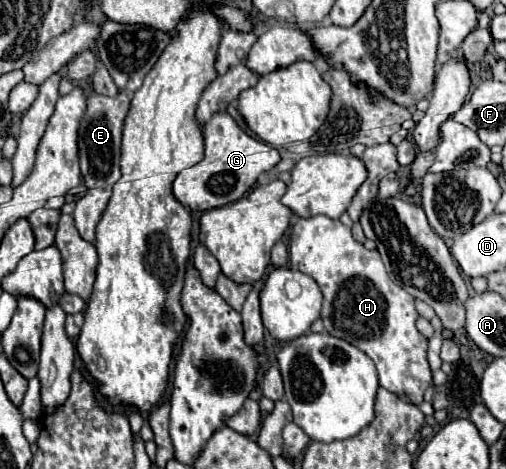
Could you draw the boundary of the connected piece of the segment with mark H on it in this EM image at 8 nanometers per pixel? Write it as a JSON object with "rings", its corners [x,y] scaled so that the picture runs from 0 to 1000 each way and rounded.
{"rings":[[[623,458],[615,467],[587,467],[579,480],[571,557],[575,574],[619,591],[634,612],[642,706],[725,753],[745,783],[749,821],[781,838],[792,855],[828,868],[836,834],[852,812],[844,723],[820,701],[828,672],[816,655],[816,633],[765,591],[749,539],[725,535],[702,514],[694,488],[670,467]]]}

